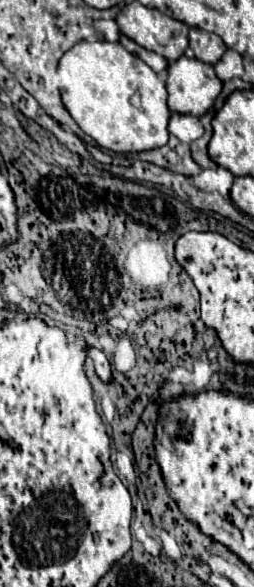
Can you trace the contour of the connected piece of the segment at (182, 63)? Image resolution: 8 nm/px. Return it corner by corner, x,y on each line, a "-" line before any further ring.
181,57
169,63
167,73
167,105
175,113
201,117
213,107
217,95
223,89
213,65
199,59

